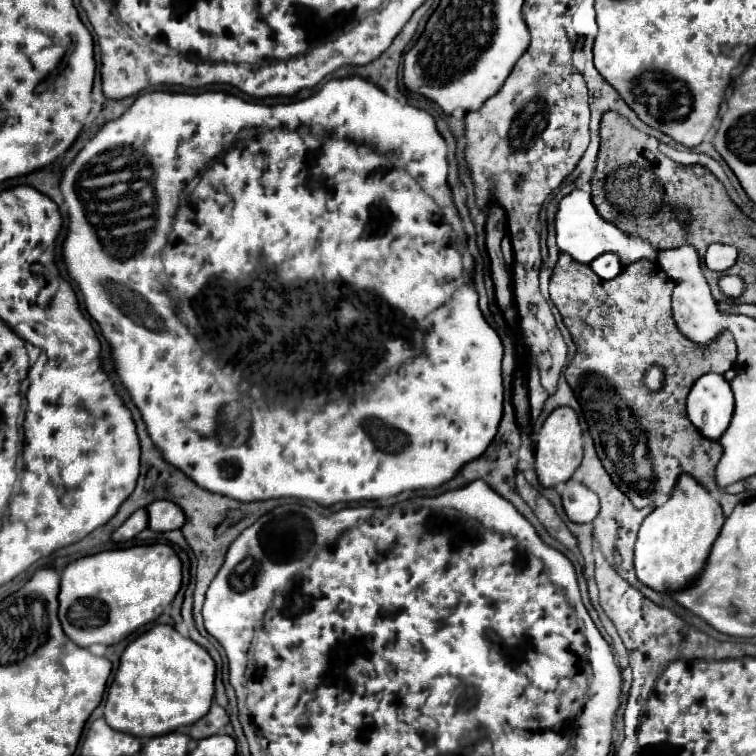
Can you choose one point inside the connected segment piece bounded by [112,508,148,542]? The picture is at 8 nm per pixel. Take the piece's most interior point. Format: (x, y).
(138, 521)

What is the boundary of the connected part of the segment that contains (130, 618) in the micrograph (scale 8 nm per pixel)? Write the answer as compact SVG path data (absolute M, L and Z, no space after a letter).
M148 544L148 546L132 546L122 550L104 550L92 556L78 558L70 562L62 572L60 584L60 610L58 618L66 636L82 648L90 644L102 642L106 646L118 644L128 638L140 626L156 620L168 604L172 604L176 592L182 584L182 562L176 552L168 544Z

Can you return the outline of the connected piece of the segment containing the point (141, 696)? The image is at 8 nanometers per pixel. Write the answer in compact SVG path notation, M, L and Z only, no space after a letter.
M156 624L126 646L114 682L108 688L104 720L110 728L138 738L168 734L180 726L194 724L210 708L214 674L214 660L200 644L180 636L174 626Z

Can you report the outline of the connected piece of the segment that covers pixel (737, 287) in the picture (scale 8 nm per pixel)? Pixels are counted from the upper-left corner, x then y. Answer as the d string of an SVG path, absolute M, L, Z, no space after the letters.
M722 276L720 288L728 300L736 300L742 294L742 280L736 276Z

